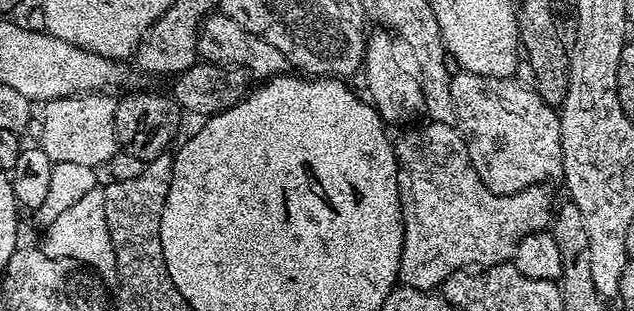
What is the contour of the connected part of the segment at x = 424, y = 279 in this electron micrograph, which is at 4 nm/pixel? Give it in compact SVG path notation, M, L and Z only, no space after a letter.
M438 121L424 124L418 129L406 128L406 133L395 141L397 186L401 192L401 214L405 224L401 266L397 275L401 285L433 291L452 273L506 264L528 233L550 228L555 205L549 202L548 195L544 193L546 190L539 185L511 195L495 195L479 179L469 158L464 136L453 125Z

